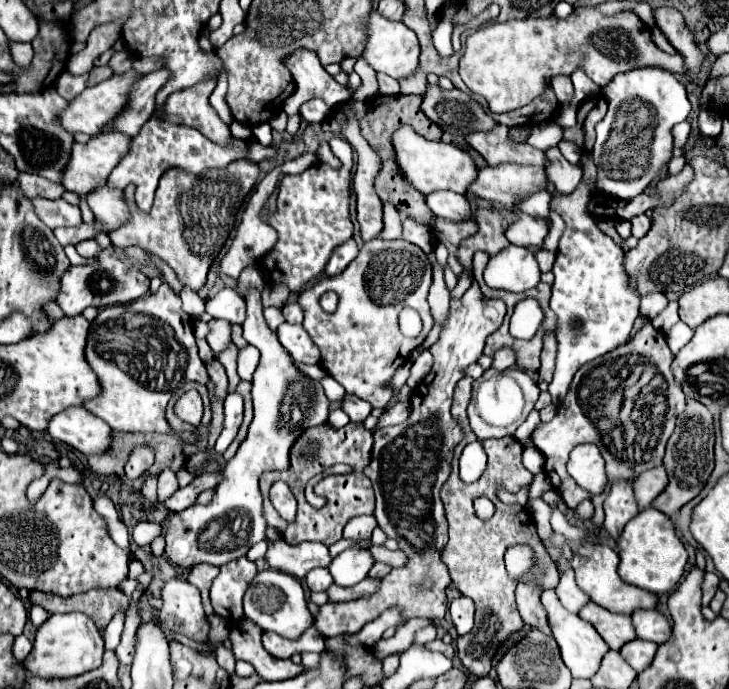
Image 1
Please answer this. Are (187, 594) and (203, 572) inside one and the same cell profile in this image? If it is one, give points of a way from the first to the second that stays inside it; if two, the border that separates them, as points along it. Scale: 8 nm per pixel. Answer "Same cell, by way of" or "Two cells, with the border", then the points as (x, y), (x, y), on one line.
Two cells, with the border (185, 577), (188, 583), (195, 585), (200, 590), (202, 607), (204, 608), (205, 614), (207, 616)

